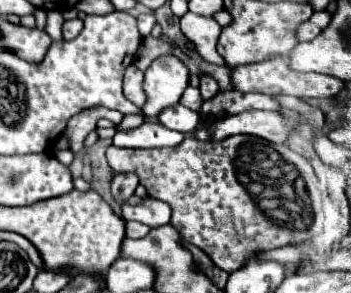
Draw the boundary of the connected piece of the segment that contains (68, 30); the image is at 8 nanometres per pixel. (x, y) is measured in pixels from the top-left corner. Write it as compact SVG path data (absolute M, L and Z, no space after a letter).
M74 18L74 20L66 20L62 26L62 38L64 40L74 40L82 30L82 20Z

